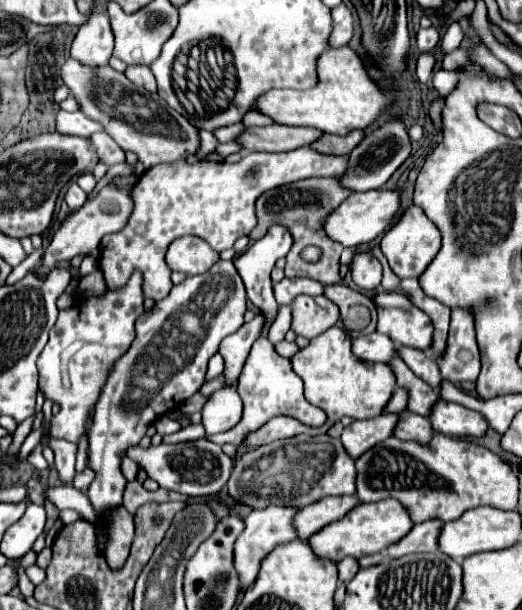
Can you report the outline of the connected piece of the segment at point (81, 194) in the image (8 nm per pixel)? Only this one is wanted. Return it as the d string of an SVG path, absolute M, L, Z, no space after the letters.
M73 181L73 183L69 185L69 189L67 189L65 201L67 201L69 209L79 209L81 205L85 205L85 201L87 201L87 193Z

